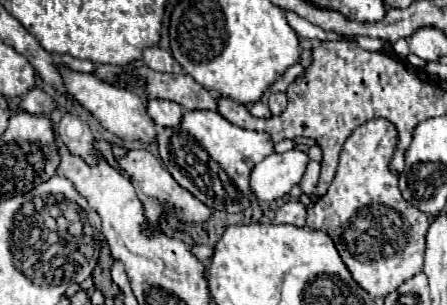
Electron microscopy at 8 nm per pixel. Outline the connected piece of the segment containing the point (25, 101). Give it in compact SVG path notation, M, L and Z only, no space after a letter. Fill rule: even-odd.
M31 89L27 91L21 101L19 101L19 109L27 111L27 113L49 113L55 109L55 101L43 91L43 89Z

